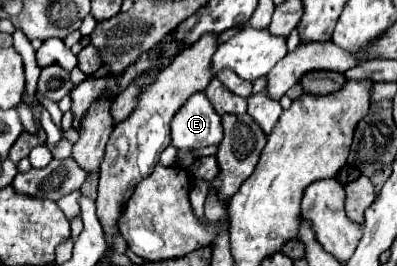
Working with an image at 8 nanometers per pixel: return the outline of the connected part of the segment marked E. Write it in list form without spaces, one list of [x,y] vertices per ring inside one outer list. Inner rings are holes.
[[[203,92],[193,94],[171,122],[171,144],[179,150],[213,146],[219,144],[221,138],[221,116],[213,110]]]

